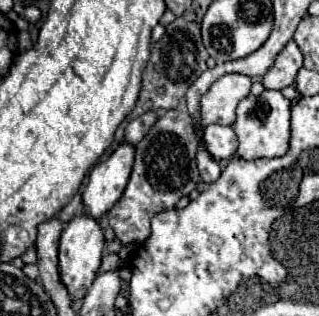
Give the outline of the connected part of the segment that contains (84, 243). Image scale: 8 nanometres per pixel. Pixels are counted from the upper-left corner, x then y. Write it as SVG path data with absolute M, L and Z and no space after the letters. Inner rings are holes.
M81 213L65 225L65 229L61 233L61 243L59 243L59 269L61 269L63 283L67 285L71 297L81 299L87 293L87 289L91 287L91 283L97 275L97 269L101 265L103 247L105 247L103 229L101 229L99 221L93 219L91 215Z

